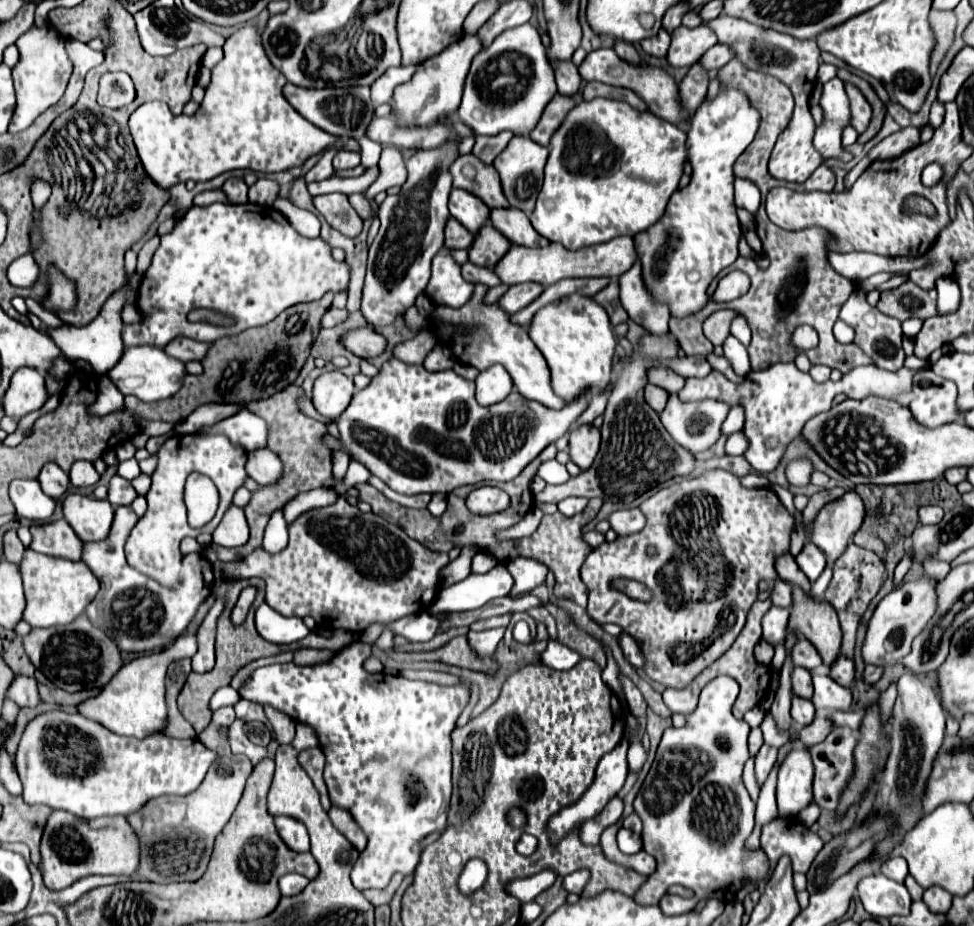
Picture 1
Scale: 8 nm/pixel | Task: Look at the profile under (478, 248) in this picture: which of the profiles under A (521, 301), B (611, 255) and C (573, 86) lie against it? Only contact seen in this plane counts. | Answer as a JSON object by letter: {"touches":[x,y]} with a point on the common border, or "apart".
{"A":"apart","B":{"touches":[503,256]},"C":"apart"}

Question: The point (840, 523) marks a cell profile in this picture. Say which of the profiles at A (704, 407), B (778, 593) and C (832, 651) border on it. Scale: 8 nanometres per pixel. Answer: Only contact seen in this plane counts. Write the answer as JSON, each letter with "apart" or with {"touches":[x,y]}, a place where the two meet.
{"A":"apart","B":"apart","C":{"touches":[815,599]}}

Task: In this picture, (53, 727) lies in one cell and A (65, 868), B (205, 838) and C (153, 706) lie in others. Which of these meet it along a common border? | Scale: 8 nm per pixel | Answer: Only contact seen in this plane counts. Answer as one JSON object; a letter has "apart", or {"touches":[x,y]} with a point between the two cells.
{"A":{"touches":[90,819]},"B":{"touches":[194,789]},"C":{"touches":[113,730]}}

